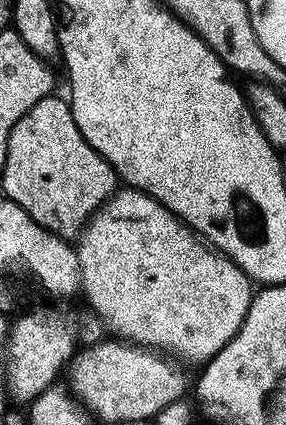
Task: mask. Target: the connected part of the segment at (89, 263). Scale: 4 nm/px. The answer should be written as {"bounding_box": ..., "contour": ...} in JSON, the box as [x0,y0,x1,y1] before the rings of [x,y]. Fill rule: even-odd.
{"bounding_box":[77,189,253,364],"contour":[[[134,189],[116,190],[115,194],[83,226],[82,232],[77,239],[77,270],[81,280],[82,294],[87,294],[87,299],[91,302],[88,303],[90,310],[94,311],[96,316],[103,320],[108,332],[114,333],[118,338],[130,341],[140,347],[154,349],[159,353],[166,353],[184,364],[206,364],[207,360],[214,357],[239,332],[239,326],[242,325],[249,313],[253,294],[253,281],[233,260],[228,259],[226,255],[219,254],[218,251],[208,246],[179,216],[169,209],[165,209],[165,205],[158,203],[153,196],[145,194],[144,191]]]}

